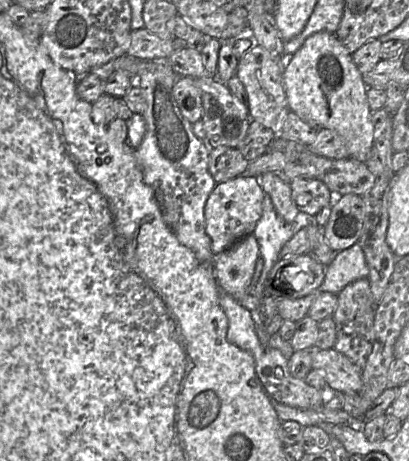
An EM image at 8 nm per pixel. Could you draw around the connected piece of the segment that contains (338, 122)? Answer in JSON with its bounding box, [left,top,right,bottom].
[281,32,374,163]

